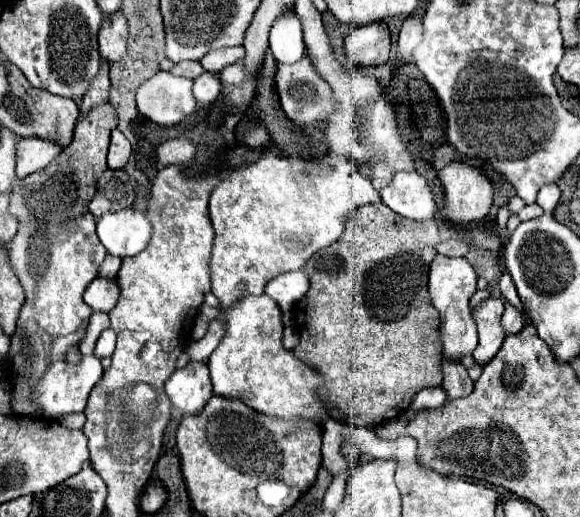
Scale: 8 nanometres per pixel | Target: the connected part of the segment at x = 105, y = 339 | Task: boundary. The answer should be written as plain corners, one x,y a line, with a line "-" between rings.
111,328
103,330
103,334
101,334
99,340
97,340
97,346
95,346
95,352
93,352
93,354
95,354
97,358
109,358
109,356
113,356
115,340
117,340
115,330
111,330

